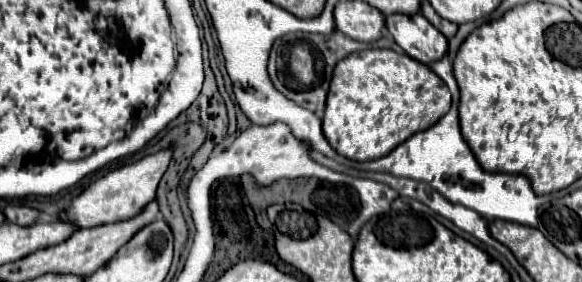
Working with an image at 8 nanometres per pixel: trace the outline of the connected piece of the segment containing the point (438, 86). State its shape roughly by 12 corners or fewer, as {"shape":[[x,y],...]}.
{"shape":[[394,50],[334,68],[322,130],[340,156],[390,154],[450,110]]}

